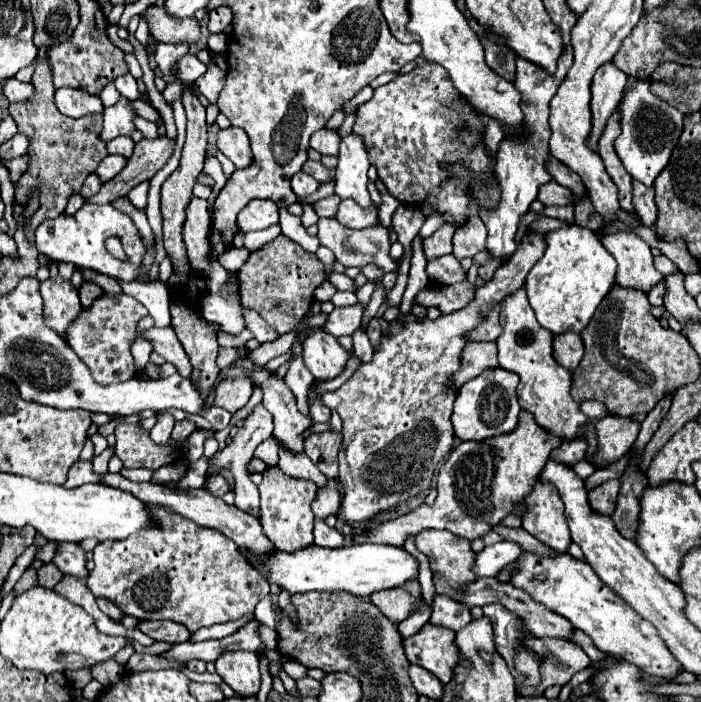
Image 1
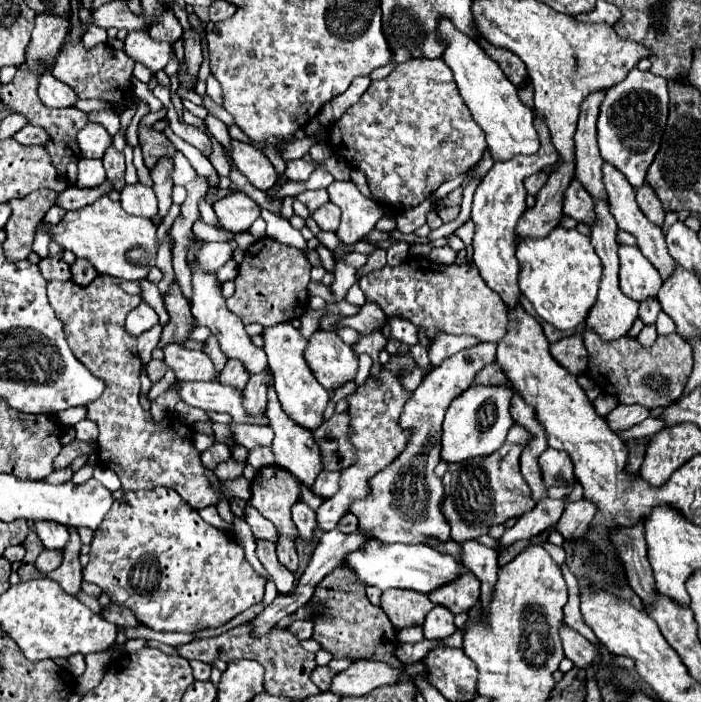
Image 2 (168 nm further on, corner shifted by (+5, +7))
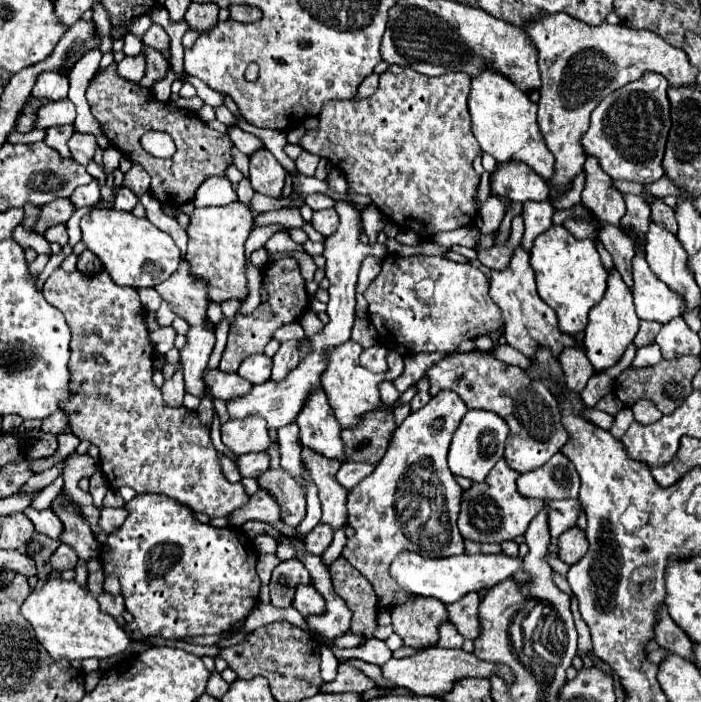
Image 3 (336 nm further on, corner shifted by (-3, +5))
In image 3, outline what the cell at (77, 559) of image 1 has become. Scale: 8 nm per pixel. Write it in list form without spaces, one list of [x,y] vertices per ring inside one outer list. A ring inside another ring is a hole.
[[[27,507],[27,509],[25,509],[25,515],[33,521],[37,533],[43,533],[43,535],[47,535],[47,537],[59,541],[59,533],[63,533],[63,525],[61,525],[59,517],[57,517],[51,509],[35,511],[33,507]]]

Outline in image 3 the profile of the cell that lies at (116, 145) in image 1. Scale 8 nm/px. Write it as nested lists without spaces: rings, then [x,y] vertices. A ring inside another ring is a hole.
[[[125,185],[117,187],[117,197],[115,197],[115,205],[113,207],[121,209],[121,211],[131,211],[135,205],[137,205],[137,195]]]

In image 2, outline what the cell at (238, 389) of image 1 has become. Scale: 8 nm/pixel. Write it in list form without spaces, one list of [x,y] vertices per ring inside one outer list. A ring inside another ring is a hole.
[[[229,359],[225,369],[221,371],[221,377],[219,381],[223,385],[231,385],[231,387],[237,387],[237,389],[243,389],[249,381],[251,373],[247,371],[247,367],[241,363],[241,361],[235,361],[235,359]]]

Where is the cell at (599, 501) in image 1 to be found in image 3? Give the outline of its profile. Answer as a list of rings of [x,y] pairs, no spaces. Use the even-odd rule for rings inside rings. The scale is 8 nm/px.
[[[571,527],[559,537],[559,549],[561,549],[559,559],[569,565],[575,565],[587,553],[587,547],[589,543],[585,531],[579,527]]]

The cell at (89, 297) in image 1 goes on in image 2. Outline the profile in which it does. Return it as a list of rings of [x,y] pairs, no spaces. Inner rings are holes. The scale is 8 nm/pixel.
[[[75,259],[75,263],[71,265],[71,275],[77,285],[89,285],[97,277],[95,267],[83,259]]]

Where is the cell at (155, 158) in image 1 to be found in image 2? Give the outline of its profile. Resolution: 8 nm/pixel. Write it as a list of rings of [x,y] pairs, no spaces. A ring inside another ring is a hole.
[[[105,181],[99,189],[71,187],[71,189],[65,189],[63,193],[59,193],[59,197],[55,199],[55,205],[59,205],[65,211],[75,211],[75,209],[95,203],[101,195],[107,195],[109,191],[111,191],[111,181]]]

